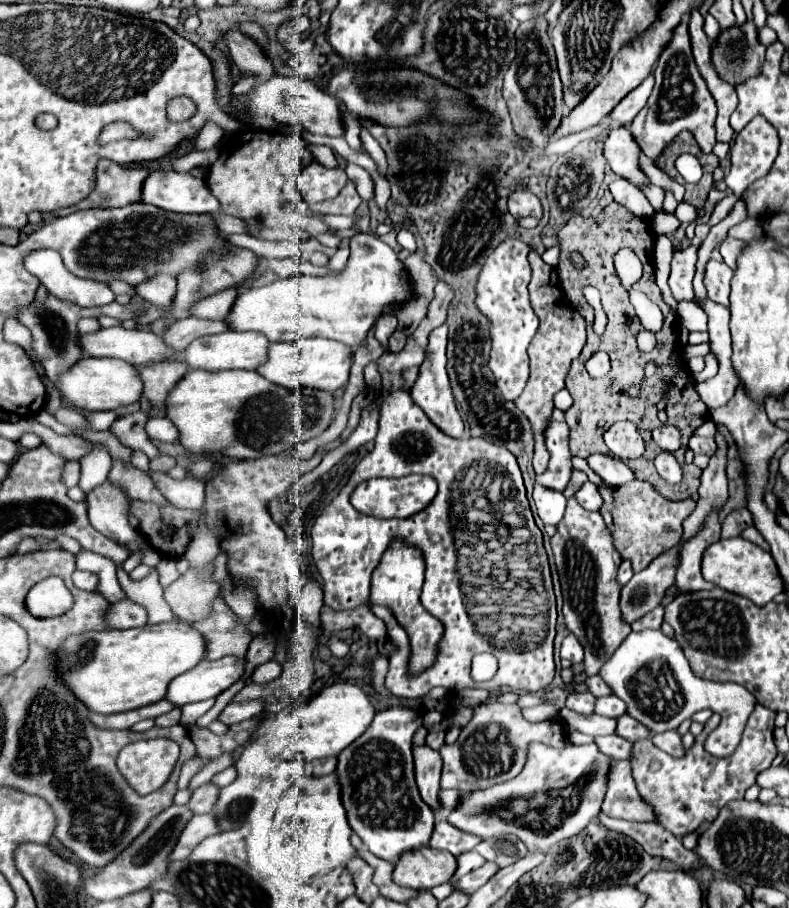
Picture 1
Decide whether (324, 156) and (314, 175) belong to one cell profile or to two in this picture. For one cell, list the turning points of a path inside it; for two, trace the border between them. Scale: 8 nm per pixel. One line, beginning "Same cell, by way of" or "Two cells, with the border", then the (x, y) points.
Two cells, with the border (313, 157), (316, 157), (316, 161), (318, 161), (318, 163), (320, 163), (320, 165), (323, 165), (325, 168), (339, 169), (343, 167)

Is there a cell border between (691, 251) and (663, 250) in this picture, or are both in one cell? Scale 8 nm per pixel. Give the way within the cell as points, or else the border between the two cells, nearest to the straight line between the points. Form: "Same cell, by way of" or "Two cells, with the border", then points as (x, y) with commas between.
Two cells, with the border (676, 248), (671, 262), (671, 271), (669, 274), (668, 283), (672, 295), (674, 296), (674, 299), (676, 299), (677, 302)

